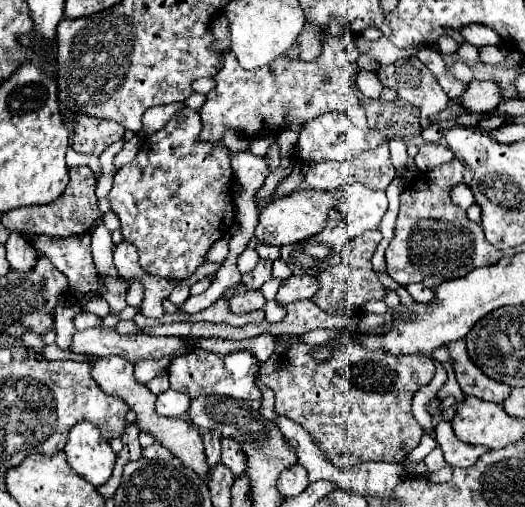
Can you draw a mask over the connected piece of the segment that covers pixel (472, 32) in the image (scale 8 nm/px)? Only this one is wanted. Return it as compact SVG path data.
M471 24L471 26L463 28L461 34L473 46L487 46L487 44L495 46L495 44L501 42L499 34L495 30L491 30L491 28L487 28L487 26L483 26L483 24Z

